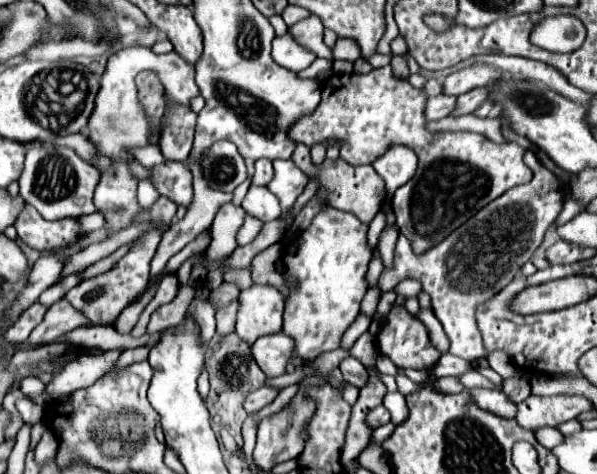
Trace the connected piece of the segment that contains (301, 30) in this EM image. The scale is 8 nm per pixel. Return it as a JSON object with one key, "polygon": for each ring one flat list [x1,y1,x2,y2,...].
{"polygon":[[308,16,304,20,300,20,298,24,290,26,288,32,292,32,292,36,306,48,310,48,318,58,328,58,333,60,332,50,322,42,322,34,324,34,324,26,320,22,320,18]]}

